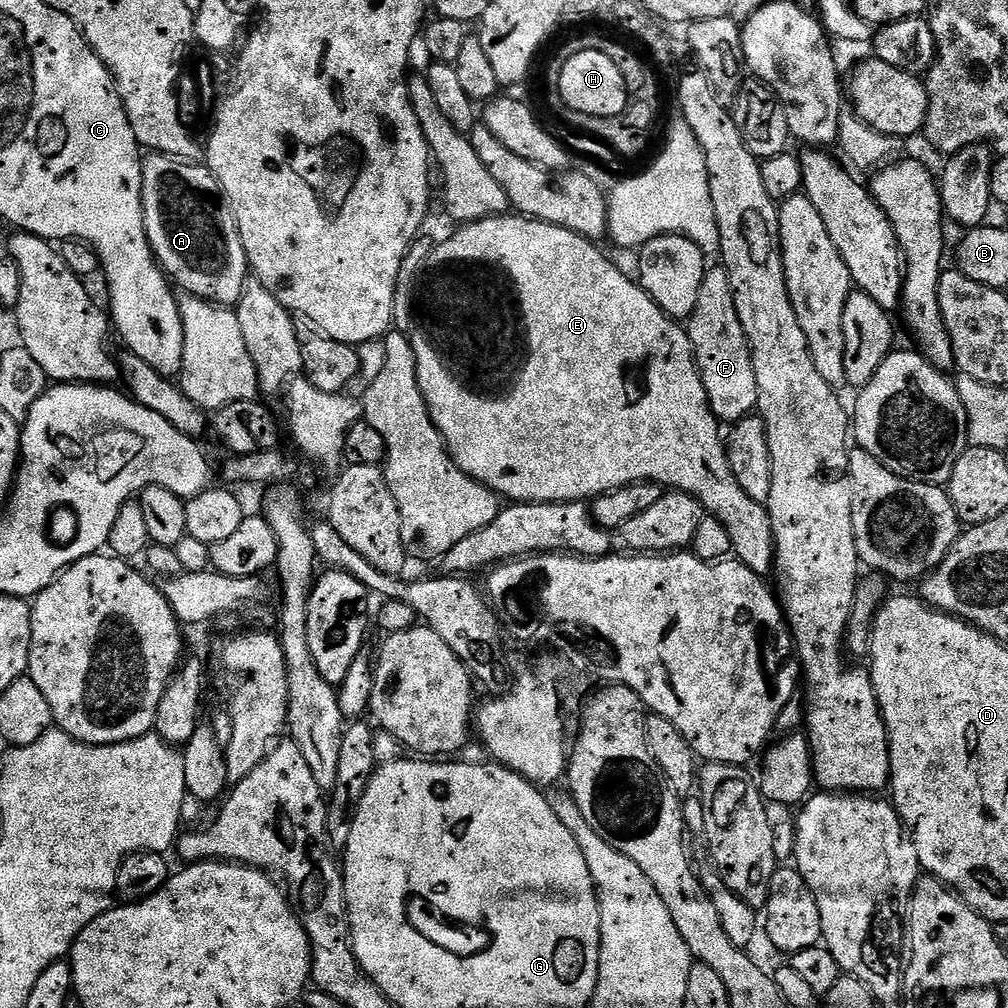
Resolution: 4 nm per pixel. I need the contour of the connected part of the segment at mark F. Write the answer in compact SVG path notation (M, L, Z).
M722 266L709 267L702 278L702 287L698 289L698 302L692 315L686 321L686 331L692 343L692 352L696 355L696 365L700 367L702 386L706 386L706 398L717 420L731 426L737 420L753 415L757 411L758 378L754 378L752 352L748 349L748 339L738 322L738 310L734 310L734 290L730 290L730 278Z

